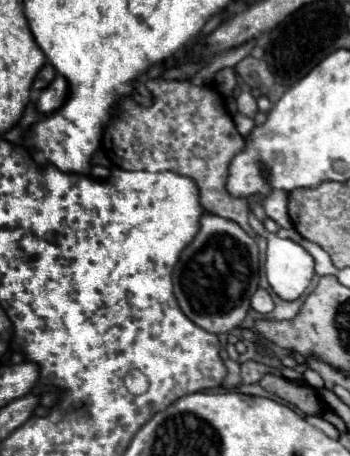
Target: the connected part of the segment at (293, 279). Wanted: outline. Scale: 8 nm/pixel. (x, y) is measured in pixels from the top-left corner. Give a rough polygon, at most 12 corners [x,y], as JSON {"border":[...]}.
{"border":[[268,234],[266,276],[296,300],[314,276],[314,258]]}

